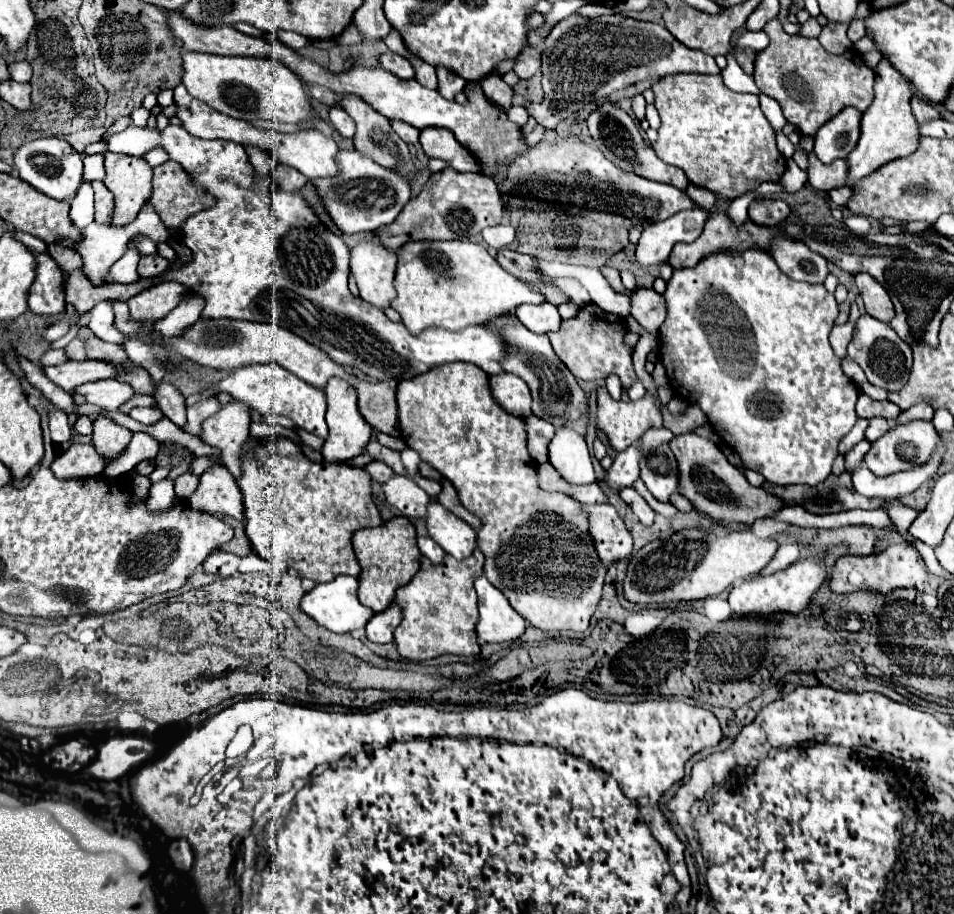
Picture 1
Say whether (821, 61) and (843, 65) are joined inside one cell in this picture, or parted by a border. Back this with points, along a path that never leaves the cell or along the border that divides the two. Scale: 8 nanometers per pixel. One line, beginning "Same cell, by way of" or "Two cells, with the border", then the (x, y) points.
Same cell, by way of (832, 64)

